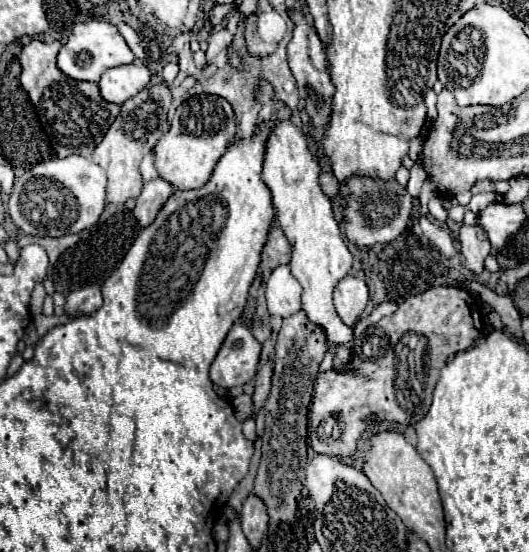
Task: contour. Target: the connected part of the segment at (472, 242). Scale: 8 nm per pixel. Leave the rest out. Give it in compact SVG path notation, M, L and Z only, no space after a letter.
M478 225L460 227L460 259L466 269L480 275L484 271L484 259L492 253L492 245Z

